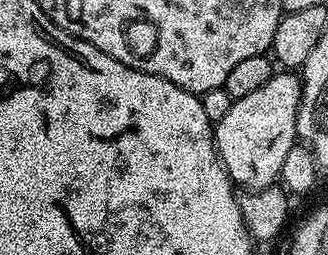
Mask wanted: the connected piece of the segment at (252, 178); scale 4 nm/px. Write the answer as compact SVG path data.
M281 69L255 93L233 100L223 121L215 125L217 155L238 188L262 191L278 182L287 153L298 142L297 118L301 104L301 82L292 70Z

